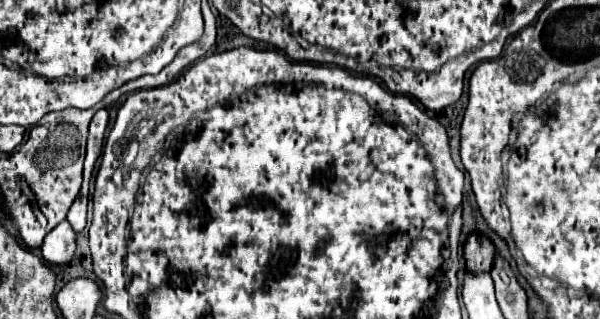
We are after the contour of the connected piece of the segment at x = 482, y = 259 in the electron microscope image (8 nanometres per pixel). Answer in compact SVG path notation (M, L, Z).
M472 233L464 245L464 259L466 259L466 271L468 273L484 273L492 269L494 261L494 245L480 237L478 233Z

